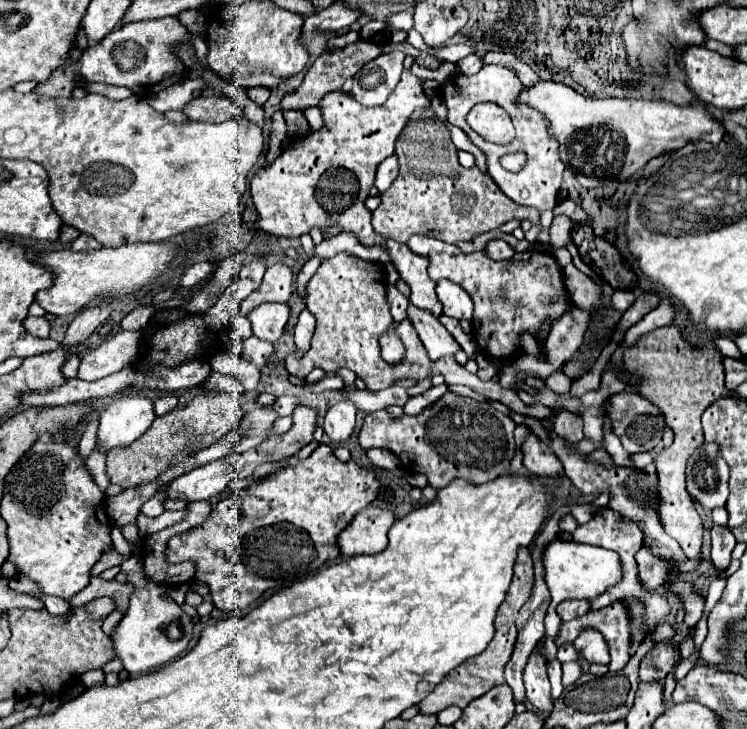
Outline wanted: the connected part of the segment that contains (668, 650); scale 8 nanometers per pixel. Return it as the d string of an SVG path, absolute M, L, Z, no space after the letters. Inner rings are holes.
M659 641L641 661L639 679L645 683L653 683L653 679L665 679L677 663L681 663L681 651L677 641Z

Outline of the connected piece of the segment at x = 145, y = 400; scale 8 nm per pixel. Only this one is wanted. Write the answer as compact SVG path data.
M137 389L121 391L119 397L105 407L99 421L97 445L103 449L125 447L139 439L155 419L153 401Z

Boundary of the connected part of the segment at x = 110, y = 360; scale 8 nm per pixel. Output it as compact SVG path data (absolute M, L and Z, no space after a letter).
M119 331L117 335L109 335L99 347L89 349L83 355L78 378L94 381L133 365L141 353L141 337L139 331Z

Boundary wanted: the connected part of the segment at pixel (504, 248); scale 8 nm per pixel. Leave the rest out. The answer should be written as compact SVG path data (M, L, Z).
M493 239L493 241L487 243L485 253L487 253L493 261L501 261L501 259L511 259L515 251L513 251L503 239Z

